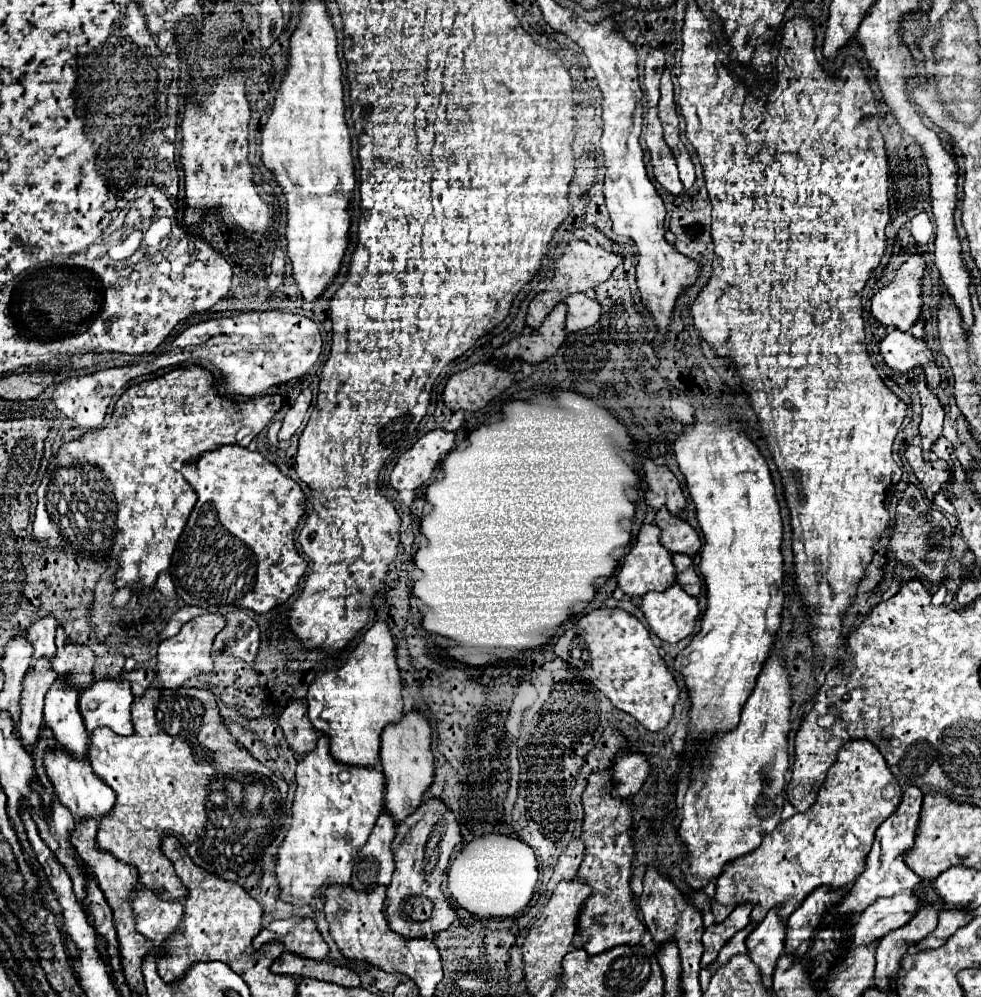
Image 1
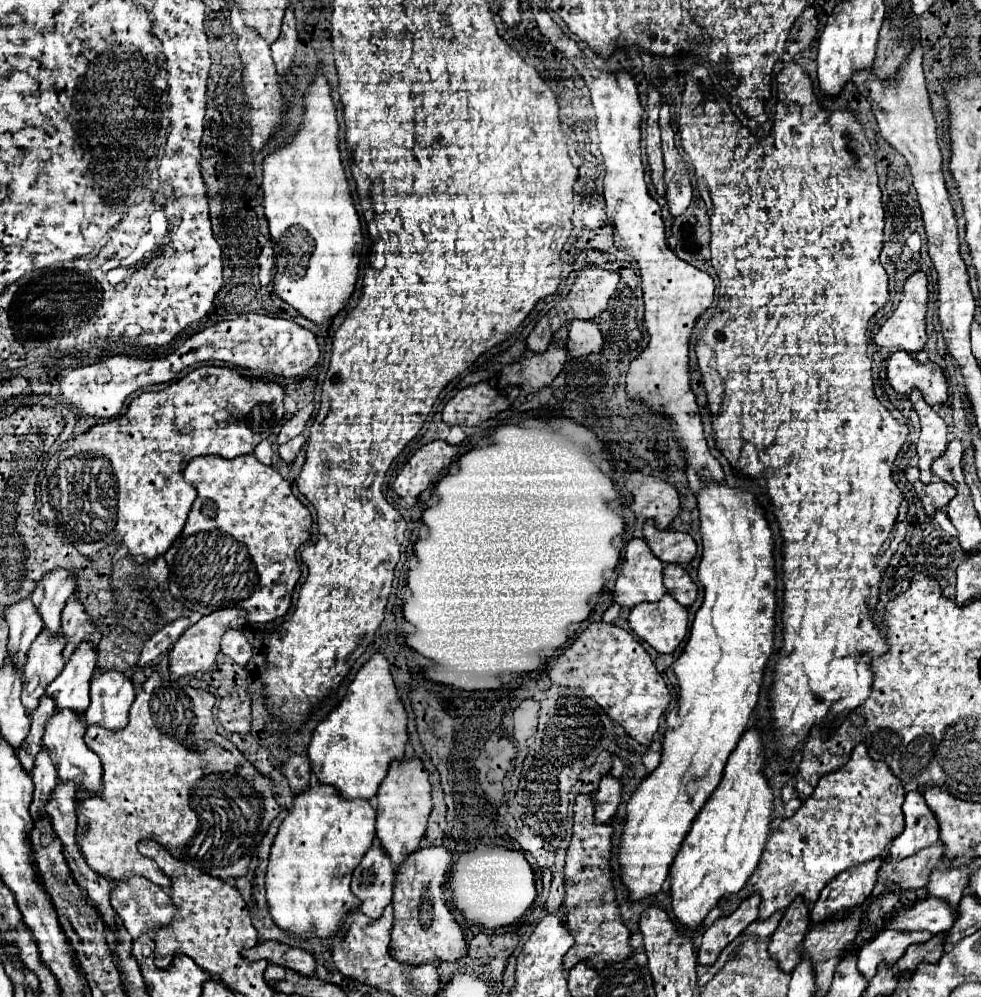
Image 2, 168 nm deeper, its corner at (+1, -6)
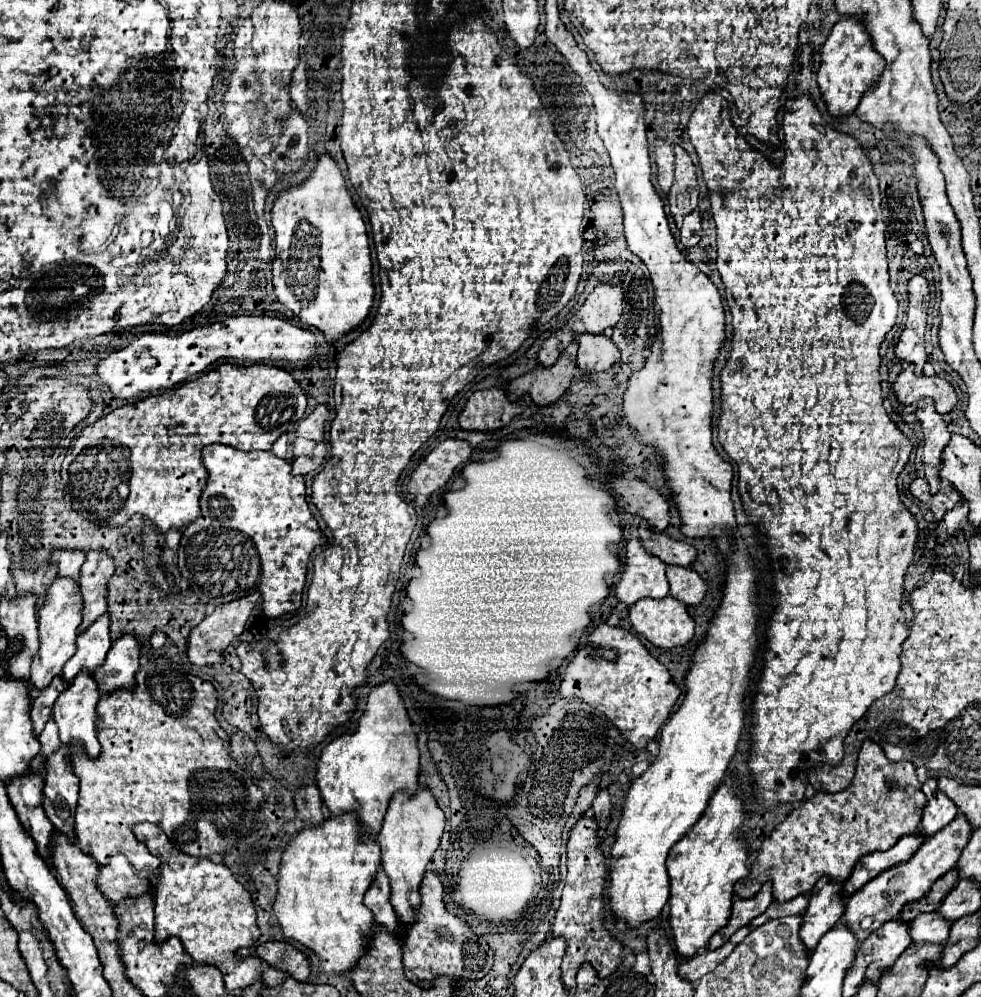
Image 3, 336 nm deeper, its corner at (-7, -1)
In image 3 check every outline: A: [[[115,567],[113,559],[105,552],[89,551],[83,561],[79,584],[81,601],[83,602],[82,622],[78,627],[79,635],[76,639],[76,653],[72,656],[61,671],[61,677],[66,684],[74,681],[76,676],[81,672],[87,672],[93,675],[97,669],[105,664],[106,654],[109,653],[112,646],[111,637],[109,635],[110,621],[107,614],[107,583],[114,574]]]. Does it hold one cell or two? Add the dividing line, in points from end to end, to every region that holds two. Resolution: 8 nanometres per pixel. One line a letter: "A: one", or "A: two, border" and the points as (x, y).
A: two, border (106, 614), (102, 614), (79, 633)

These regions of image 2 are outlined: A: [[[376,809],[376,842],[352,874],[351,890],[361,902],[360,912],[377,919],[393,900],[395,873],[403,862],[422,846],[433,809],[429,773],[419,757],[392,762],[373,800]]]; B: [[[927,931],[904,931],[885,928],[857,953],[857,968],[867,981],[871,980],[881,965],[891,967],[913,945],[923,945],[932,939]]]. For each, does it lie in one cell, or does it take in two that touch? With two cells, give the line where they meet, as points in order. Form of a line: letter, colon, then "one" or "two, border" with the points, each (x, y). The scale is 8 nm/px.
A: two, border (376, 841), (389, 858), (392, 869), (395, 872)
B: one

